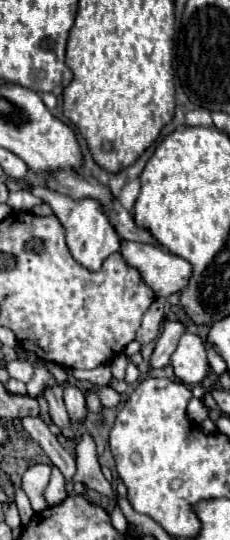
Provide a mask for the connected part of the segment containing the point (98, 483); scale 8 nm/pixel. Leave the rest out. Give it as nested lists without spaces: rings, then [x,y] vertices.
[[[83,434],[77,438],[75,446],[77,446],[77,472],[73,476],[73,482],[83,482],[87,488],[97,490],[99,494],[105,494],[107,498],[113,498],[115,490],[101,474],[93,438],[89,434]]]

